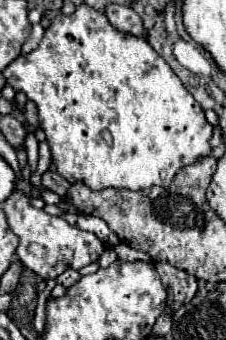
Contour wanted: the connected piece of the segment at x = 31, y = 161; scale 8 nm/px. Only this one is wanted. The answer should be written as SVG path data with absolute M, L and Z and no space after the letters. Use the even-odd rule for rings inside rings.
M33 133L27 134L24 145L25 145L26 152L27 152L28 165L30 166L31 171L35 172L38 158L39 158L39 154L38 154L39 143L36 140Z

